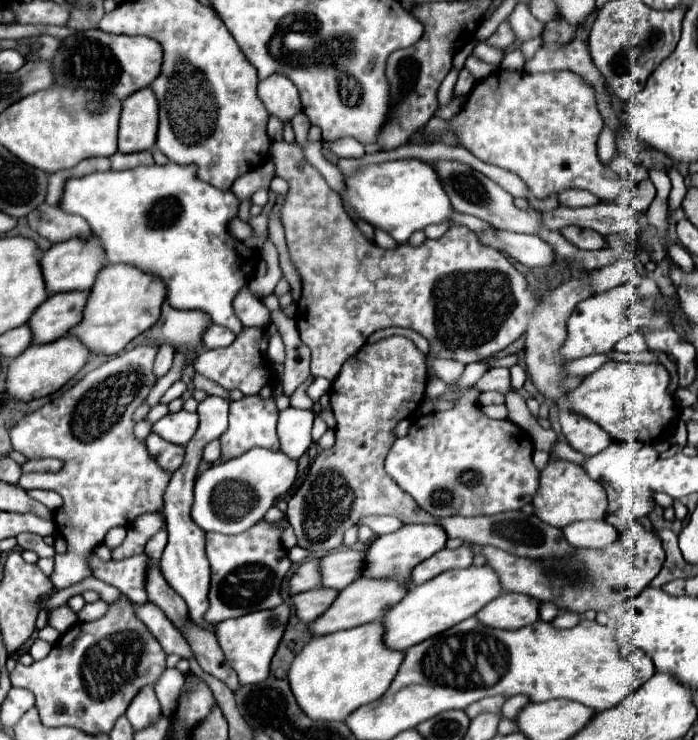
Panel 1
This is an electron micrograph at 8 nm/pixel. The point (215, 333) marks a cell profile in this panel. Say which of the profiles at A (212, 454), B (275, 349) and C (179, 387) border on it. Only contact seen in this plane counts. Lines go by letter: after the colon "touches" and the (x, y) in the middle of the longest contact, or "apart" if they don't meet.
A: apart
B: apart
C: apart

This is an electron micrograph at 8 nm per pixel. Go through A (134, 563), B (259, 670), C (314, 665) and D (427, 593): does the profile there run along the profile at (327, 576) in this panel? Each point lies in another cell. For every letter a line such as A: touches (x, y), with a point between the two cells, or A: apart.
A: apart
B: apart
C: apart
D: apart

